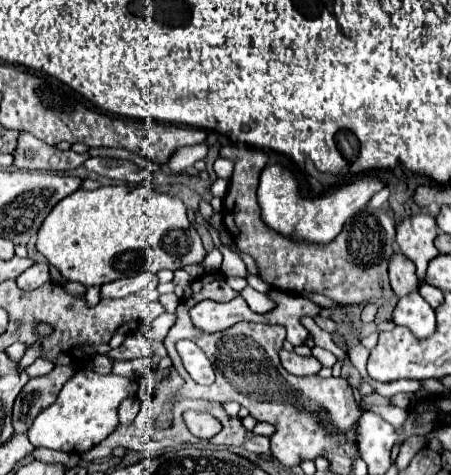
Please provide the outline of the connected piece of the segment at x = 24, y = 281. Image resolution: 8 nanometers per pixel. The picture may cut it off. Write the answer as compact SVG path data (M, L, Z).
M33 263L29 269L25 269L25 273L21 273L21 277L17 277L17 285L23 291L33 291L39 285L43 285L45 281L49 281L49 265L47 263Z

